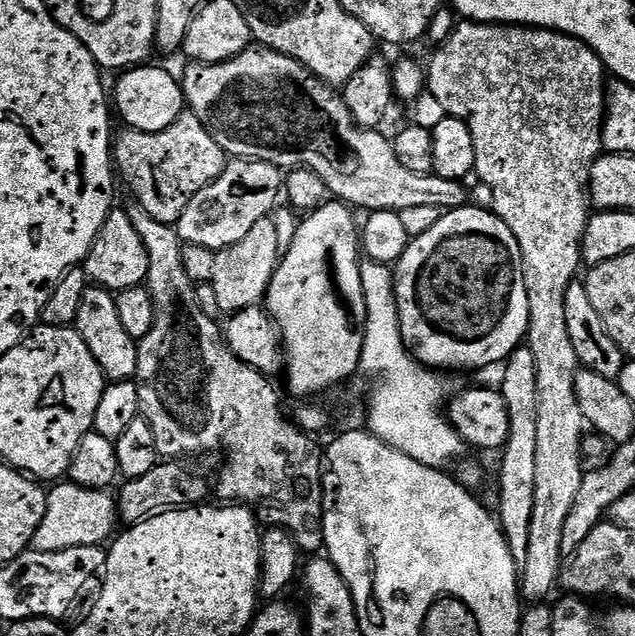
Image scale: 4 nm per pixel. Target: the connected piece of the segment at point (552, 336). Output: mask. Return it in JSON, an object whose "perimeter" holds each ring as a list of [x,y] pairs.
{"perimeter":[[[462,20],[455,25],[454,33],[437,47],[438,50],[430,58],[428,65],[428,94],[431,94],[445,113],[452,118],[459,118],[466,122],[472,132],[472,144],[476,148],[476,164],[474,174],[488,189],[494,193],[493,213],[500,220],[512,228],[514,241],[520,244],[522,253],[522,281],[528,288],[528,312],[530,313],[530,329],[528,331],[528,345],[532,356],[536,356],[536,392],[538,393],[538,419],[536,420],[536,501],[532,510],[530,535],[528,537],[528,554],[520,574],[519,593],[522,600],[528,604],[538,604],[546,600],[546,596],[557,587],[564,564],[561,535],[564,533],[564,523],[572,510],[572,503],[576,501],[580,480],[584,473],[582,466],[582,429],[587,429],[588,423],[580,410],[576,396],[576,376],[580,363],[576,356],[576,348],[572,348],[572,336],[568,336],[568,320],[564,316],[564,300],[570,285],[579,277],[578,266],[583,265],[582,237],[586,231],[588,213],[588,187],[590,185],[590,170],[594,162],[603,153],[602,123],[606,117],[606,91],[608,89],[608,71],[602,65],[602,58],[591,46],[573,38],[571,34],[561,34],[558,30],[540,30],[537,26],[508,26],[505,24],[491,24],[488,22],[472,22]]]}

